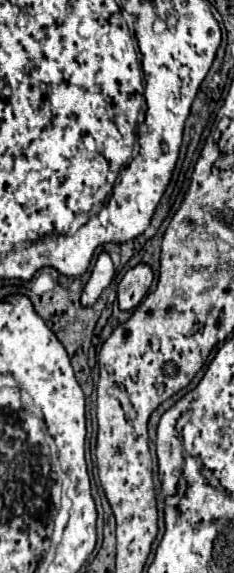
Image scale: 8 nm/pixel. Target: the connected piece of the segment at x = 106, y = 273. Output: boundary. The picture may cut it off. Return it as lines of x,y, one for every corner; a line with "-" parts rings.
104,252
98,256
98,262
92,270
92,276
82,290
82,306
92,306
98,300
98,296
102,294
102,290
106,286
110,286
112,278
114,278
114,264
112,264
110,256

